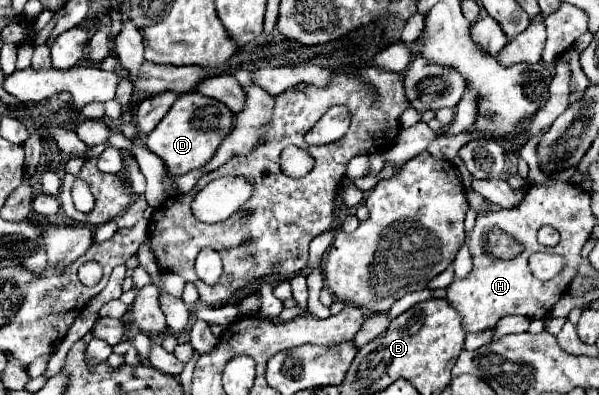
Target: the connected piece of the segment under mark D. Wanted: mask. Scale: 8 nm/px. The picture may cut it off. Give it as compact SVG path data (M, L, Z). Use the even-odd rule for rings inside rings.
M199 92L181 94L173 102L165 118L147 136L147 148L167 164L169 174L181 176L195 168L205 166L213 158L221 140L231 132L231 128L233 128L233 112L227 106L223 106L223 102L207 98Z

